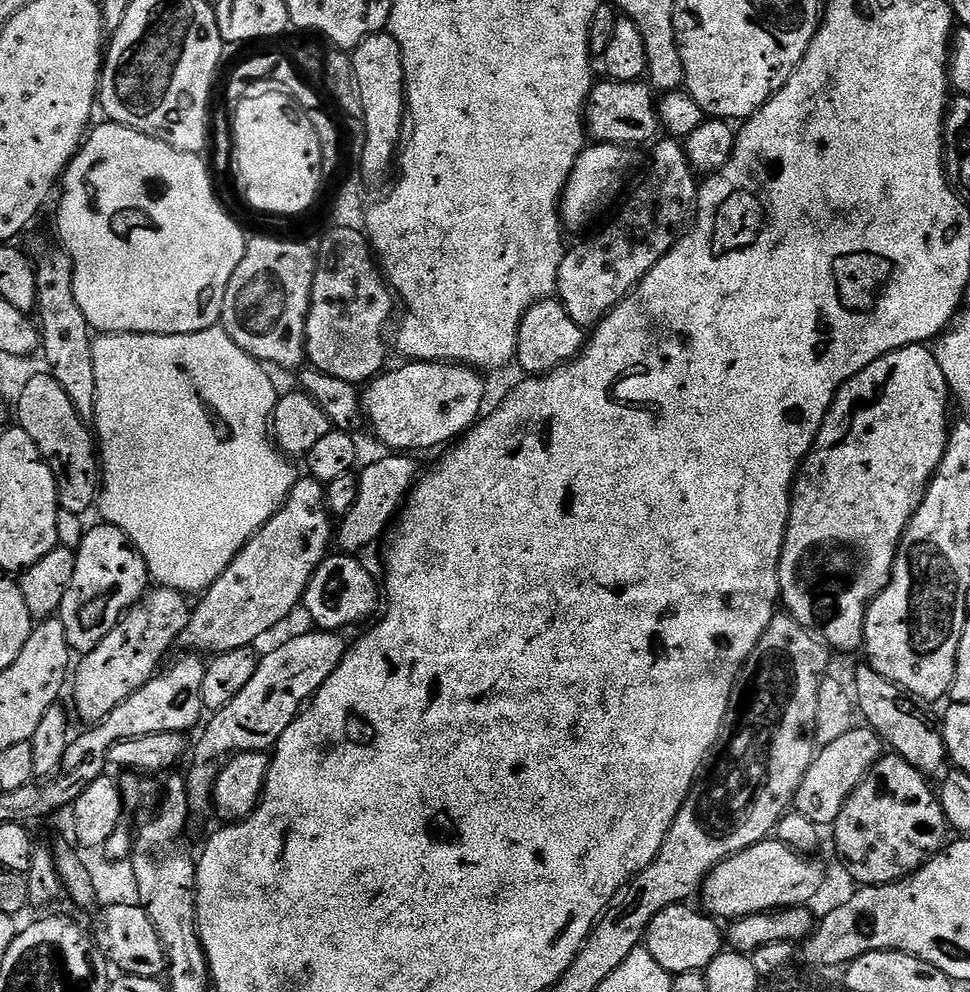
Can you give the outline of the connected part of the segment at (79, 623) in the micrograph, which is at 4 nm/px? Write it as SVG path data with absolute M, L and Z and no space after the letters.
M97 522L84 533L79 548L75 549L74 582L62 598L58 618L64 627L68 647L73 653L93 652L114 630L117 619L133 608L150 588L148 567L142 554L118 526Z

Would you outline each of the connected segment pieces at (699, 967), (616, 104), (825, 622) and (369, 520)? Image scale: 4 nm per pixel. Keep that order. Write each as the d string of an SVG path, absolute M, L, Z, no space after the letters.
M687 903L672 904L650 922L646 933L646 947L654 960L668 973L703 972L726 944L721 925L703 911L688 908Z
M604 78L601 81L601 84L600 81L593 83L584 110L587 135L597 144L651 145L657 139L656 132L661 131L660 115L656 113L658 100L653 89L643 79L622 82Z
M911 344L905 348L894 350L882 358L878 358L866 370L862 370L854 378L850 378L836 391L830 410L822 422L822 426L816 435L816 441L812 449L800 464L800 470L792 482L792 505L790 506L790 518L786 526L786 538L782 546L782 558L778 578L780 579L780 599L783 611L793 616L802 627L807 628L813 636L819 638L829 649L837 648L840 652L852 652L859 649L864 642L864 619L868 613L868 607L872 600L892 577L892 567L896 561L896 551L900 545L902 534L906 526L912 521L912 515L918 510L918 506L924 501L924 495L928 489L928 483L932 475L938 470L942 458L946 454L948 434L950 431L950 419L948 420L948 404L950 405L950 393L946 374L942 374L942 366L938 366L938 358L931 347L923 344Z
M384 454L381 460L368 464L358 476L358 498L354 506L342 517L338 524L338 548L344 554L360 554L367 544L383 537L390 525L397 519L402 505L416 487L418 471L411 455Z

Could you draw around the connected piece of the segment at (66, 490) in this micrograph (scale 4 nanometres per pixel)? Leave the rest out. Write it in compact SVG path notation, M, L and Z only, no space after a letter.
M41 370L30 378L30 382L26 382L26 390L22 390L22 398L15 401L14 408L20 419L17 420L19 428L34 438L34 446L38 446L46 466L50 466L50 474L54 474L61 509L81 517L91 508L93 511L102 487L98 444L93 429L78 414L66 390L58 386L51 374Z

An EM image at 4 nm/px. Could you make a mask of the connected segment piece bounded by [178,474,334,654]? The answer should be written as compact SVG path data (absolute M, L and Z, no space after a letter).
M304 474L297 479L290 490L286 502L265 522L242 546L234 562L208 587L208 591L195 601L192 616L188 619L186 630L182 630L178 644L184 650L196 654L219 654L252 648L255 640L260 640L271 628L276 628L295 608L301 607L306 586L318 570L322 561L330 555L334 544L334 520L328 510L328 497L325 485L319 484L314 477Z

